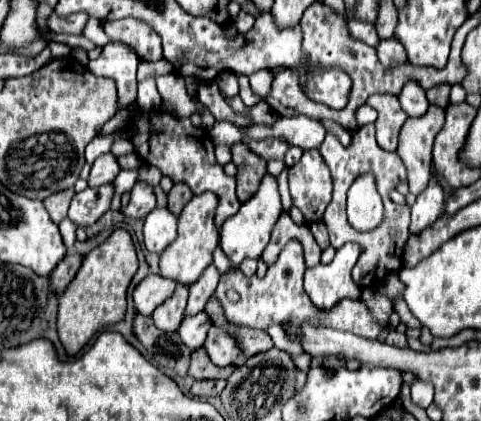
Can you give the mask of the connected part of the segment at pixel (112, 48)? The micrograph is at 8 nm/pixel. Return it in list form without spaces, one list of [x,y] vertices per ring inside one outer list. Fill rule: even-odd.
[[[124,43],[106,45],[100,57],[90,61],[88,65],[92,75],[116,81],[118,111],[130,109],[136,101],[136,67],[138,67],[138,57],[134,49]]]

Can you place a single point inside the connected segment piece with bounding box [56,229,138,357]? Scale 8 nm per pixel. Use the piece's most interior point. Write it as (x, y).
(97, 297)

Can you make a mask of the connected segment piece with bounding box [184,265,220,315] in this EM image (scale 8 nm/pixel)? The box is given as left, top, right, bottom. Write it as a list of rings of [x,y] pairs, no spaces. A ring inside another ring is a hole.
[[[208,265],[204,269],[204,273],[200,275],[200,279],[194,285],[190,285],[190,297],[188,297],[184,315],[196,315],[204,309],[208,297],[214,293],[214,289],[218,285],[218,279],[220,279],[218,269],[214,265]]]

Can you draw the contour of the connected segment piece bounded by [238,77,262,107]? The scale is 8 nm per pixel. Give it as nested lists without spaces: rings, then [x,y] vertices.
[[[238,77],[238,81],[240,81],[240,99],[244,101],[244,105],[246,105],[246,107],[254,107],[254,105],[258,105],[258,103],[262,101],[262,97],[256,95],[256,93],[250,89],[250,85],[248,85],[248,77]]]

